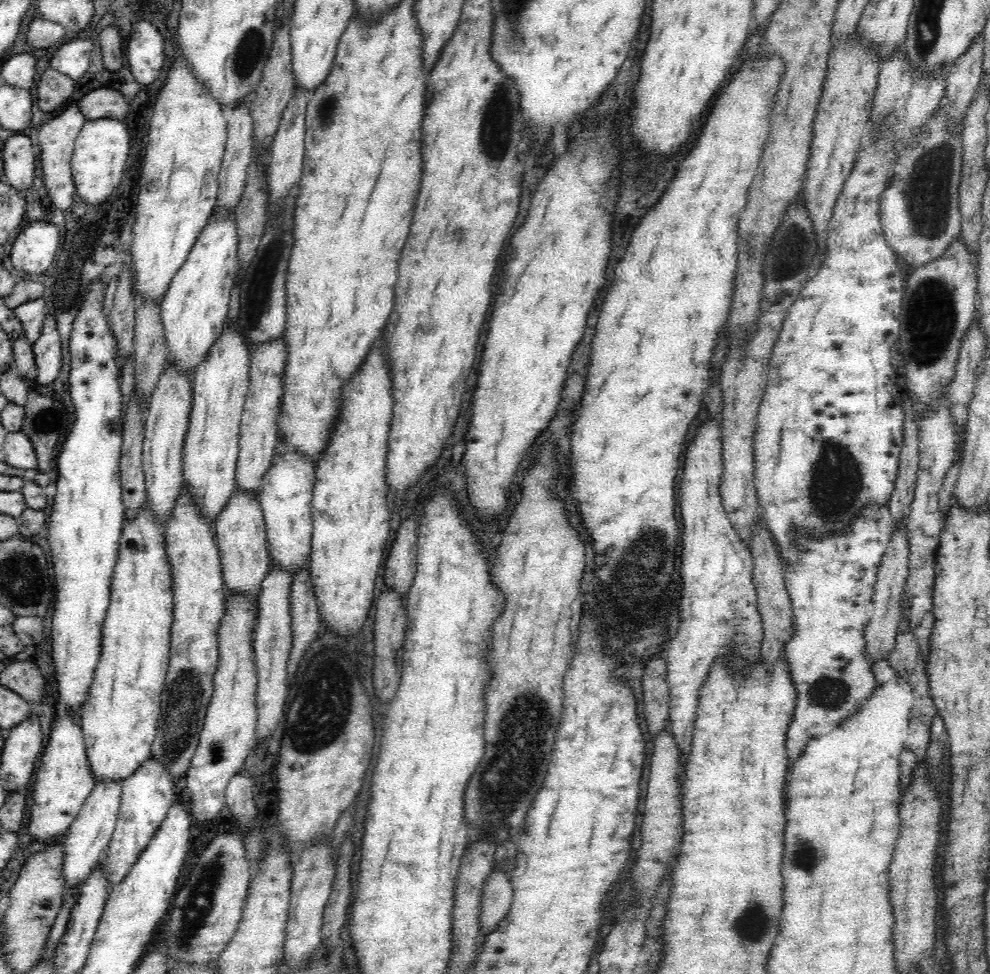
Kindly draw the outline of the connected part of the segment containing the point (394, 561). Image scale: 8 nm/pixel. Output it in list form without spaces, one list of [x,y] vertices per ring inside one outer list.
[[[411,517],[402,518],[395,526],[396,538],[392,543],[385,570],[385,582],[405,600],[416,576],[418,525]]]

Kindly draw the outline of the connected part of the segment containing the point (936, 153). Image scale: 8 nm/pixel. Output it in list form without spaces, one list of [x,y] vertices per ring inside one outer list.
[[[943,101],[931,117],[930,132],[926,136],[926,141],[915,149],[908,149],[898,159],[890,184],[882,191],[879,212],[889,248],[914,272],[942,257],[961,231],[958,189],[964,148],[960,134],[947,130]]]

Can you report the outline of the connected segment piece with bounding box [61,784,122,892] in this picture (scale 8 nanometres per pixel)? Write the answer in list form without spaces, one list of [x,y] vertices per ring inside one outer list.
[[[96,784],[92,788],[91,793],[87,796],[87,801],[84,802],[79,810],[76,820],[68,829],[67,835],[63,842],[64,854],[61,862],[61,878],[62,886],[66,890],[74,888],[80,892],[80,886],[95,872],[96,864],[99,862],[100,854],[105,852],[105,848],[109,845],[111,836],[115,830],[119,808],[121,803],[121,788],[122,784]]]

